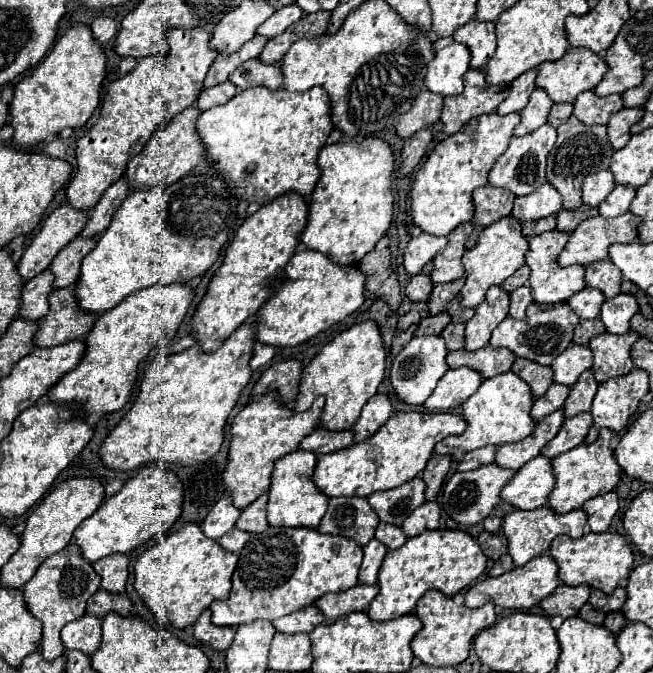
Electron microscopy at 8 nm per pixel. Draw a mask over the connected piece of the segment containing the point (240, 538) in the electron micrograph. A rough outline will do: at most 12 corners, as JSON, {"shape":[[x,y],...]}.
{"shape":[[233,528],[217,542],[223,550],[239,552],[249,538]]}

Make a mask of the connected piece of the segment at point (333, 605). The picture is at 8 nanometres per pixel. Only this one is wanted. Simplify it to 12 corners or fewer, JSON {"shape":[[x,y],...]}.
{"shape":[[357,584],[315,602],[325,618],[367,612],[379,586]]}

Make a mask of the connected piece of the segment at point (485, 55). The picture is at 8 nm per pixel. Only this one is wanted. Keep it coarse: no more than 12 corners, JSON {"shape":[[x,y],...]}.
{"shape":[[471,20],[455,32],[483,70],[495,52],[495,24]]}

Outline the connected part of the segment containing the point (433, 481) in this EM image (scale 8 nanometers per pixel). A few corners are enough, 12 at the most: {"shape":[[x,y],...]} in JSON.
{"shape":[[433,454],[423,470],[425,498],[435,500],[451,456]]}

